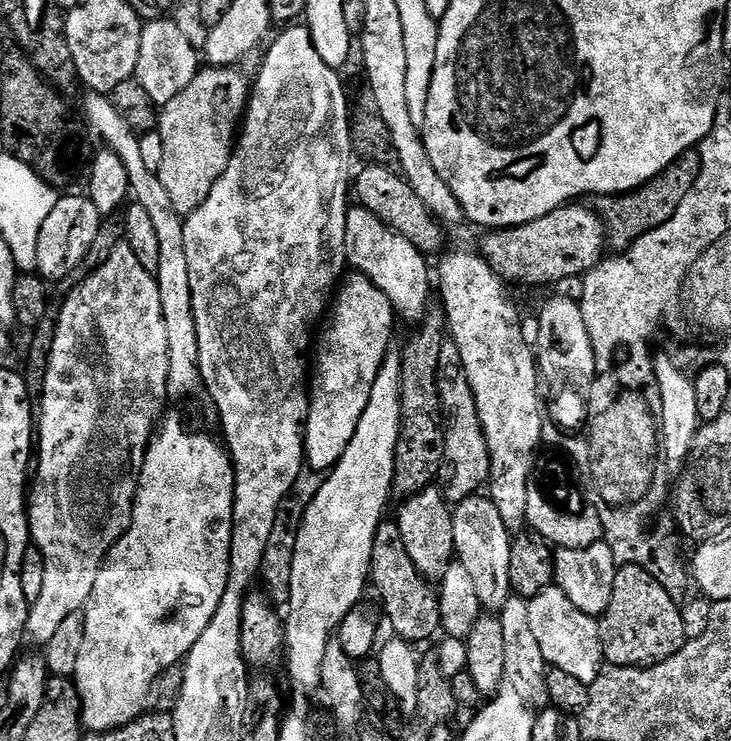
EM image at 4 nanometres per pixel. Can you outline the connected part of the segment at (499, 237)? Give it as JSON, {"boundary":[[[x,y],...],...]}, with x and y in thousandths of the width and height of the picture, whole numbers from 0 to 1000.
{"boundary":[[[782,273],[769,281],[759,281],[752,289],[731,300],[720,300],[707,308],[685,308],[666,314],[668,318],[654,331],[662,352],[684,371],[691,381],[706,383],[761,383],[765,378],[782,378],[804,371],[808,362],[822,355],[829,345],[829,309],[826,298],[808,279],[798,281],[798,274]]]}

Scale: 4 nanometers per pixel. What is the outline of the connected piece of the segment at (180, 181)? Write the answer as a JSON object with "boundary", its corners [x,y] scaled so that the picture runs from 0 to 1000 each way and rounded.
{"boundary":[[[323,89],[275,90],[244,132],[233,132],[233,138],[218,147],[222,224],[216,236],[238,283],[249,293],[257,293],[287,267],[293,246],[304,240],[312,215],[317,212],[326,169],[342,134],[341,104],[338,108],[328,96]]]}

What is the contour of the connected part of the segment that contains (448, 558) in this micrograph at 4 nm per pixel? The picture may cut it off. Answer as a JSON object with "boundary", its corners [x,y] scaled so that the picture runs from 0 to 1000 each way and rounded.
{"boundary":[[[601,657],[580,659],[572,667],[557,671],[547,686],[547,698],[539,704],[550,715],[550,731],[566,757],[566,764],[584,783],[602,785],[610,769],[621,758],[621,704],[618,703],[620,682],[602,665]]]}

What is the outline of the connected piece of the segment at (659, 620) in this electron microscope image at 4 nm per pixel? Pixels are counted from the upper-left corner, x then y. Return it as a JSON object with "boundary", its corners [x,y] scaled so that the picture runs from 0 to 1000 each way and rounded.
{"boundary":[[[851,762],[843,768],[840,802],[834,818],[819,833],[821,879],[825,889],[840,901],[893,901],[911,893],[938,862],[934,853],[932,816],[919,811],[921,800],[907,794],[876,762]]]}

